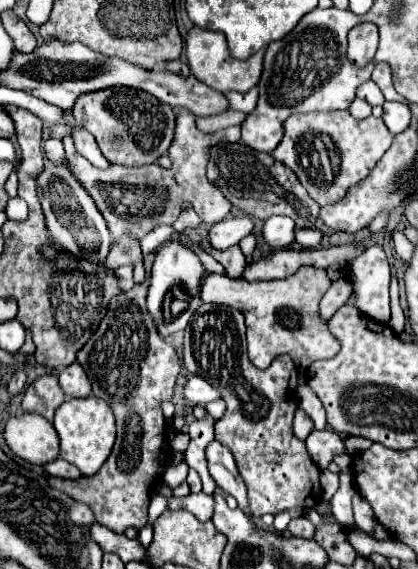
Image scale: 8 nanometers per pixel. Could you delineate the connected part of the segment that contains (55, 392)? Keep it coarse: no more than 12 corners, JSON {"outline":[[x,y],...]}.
{"outline":[[55,374],[27,386],[21,408],[53,420],[65,394]]}

